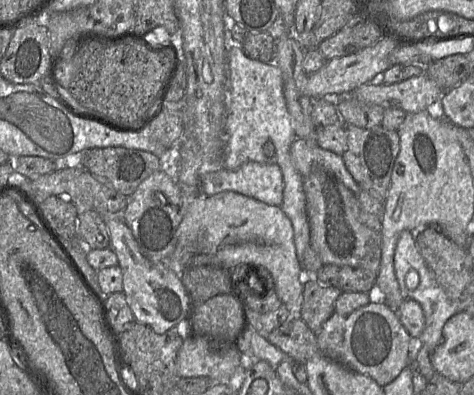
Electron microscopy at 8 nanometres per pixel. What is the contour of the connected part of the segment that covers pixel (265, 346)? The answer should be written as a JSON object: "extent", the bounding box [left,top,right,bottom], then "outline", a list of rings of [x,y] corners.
{"extent":[236,325,295,369],"outline":[[[248,325],[238,336],[236,345],[243,356],[243,367],[245,369],[261,360],[269,363],[274,369],[282,361],[292,364],[295,362]]]}

